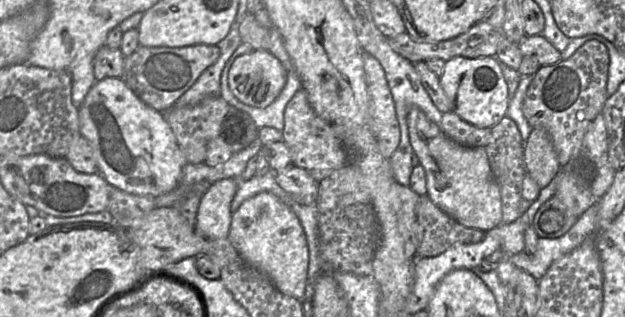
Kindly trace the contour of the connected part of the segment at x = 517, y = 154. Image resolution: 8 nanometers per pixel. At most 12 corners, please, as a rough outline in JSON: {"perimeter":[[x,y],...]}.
{"perimeter":[[455,112],[438,124],[458,144],[483,148],[501,193],[502,223],[533,201],[522,197],[525,142],[505,116],[477,128]]}

